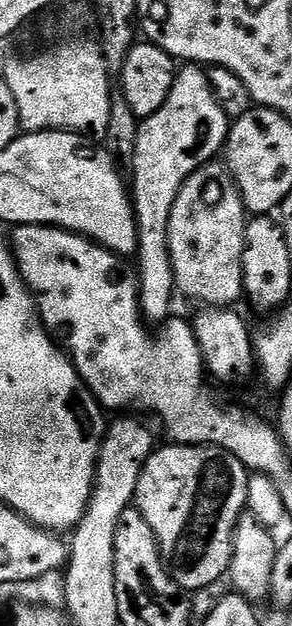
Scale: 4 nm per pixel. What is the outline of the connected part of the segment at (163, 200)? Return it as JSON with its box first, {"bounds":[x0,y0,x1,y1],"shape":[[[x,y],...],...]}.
{"bounds":[129,64,229,324],"shape":[[[199,64],[184,65],[182,69],[176,73],[175,79],[173,80],[173,88],[169,92],[165,104],[161,104],[161,108],[157,108],[157,112],[153,112],[153,116],[142,119],[139,123],[139,131],[137,132],[137,152],[133,156],[133,164],[129,167],[129,193],[135,207],[135,223],[137,224],[137,232],[139,233],[139,248],[137,251],[137,259],[139,258],[139,274],[137,270],[139,313],[143,315],[148,323],[155,322],[154,324],[162,324],[166,322],[168,318],[172,317],[173,310],[171,310],[171,305],[174,304],[175,298],[177,299],[175,277],[173,276],[173,260],[169,256],[169,216],[173,212],[173,204],[177,204],[177,196],[181,192],[185,180],[189,180],[189,176],[193,176],[193,172],[197,172],[202,166],[207,165],[208,162],[220,157],[221,151],[227,145],[228,129],[229,120],[225,116],[225,112],[221,112],[221,104],[217,104],[217,96],[213,96],[213,88],[209,88],[207,70]]]}

